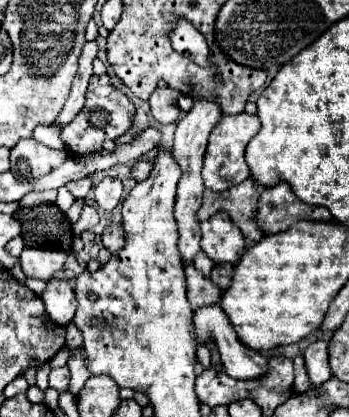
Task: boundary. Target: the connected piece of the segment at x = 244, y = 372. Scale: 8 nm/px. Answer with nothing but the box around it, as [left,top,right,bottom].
[194,306,268,380]

